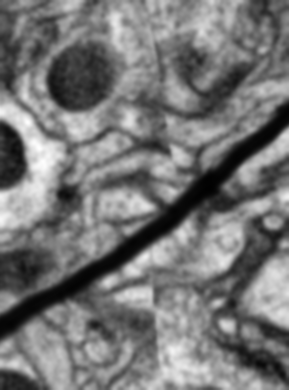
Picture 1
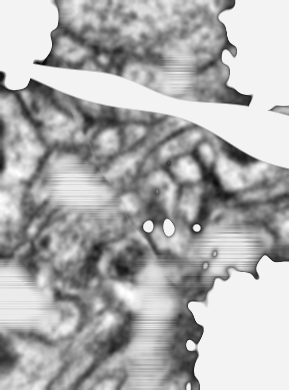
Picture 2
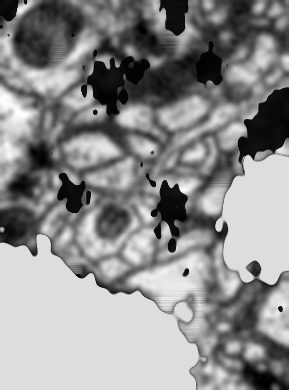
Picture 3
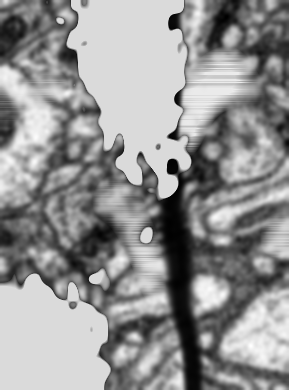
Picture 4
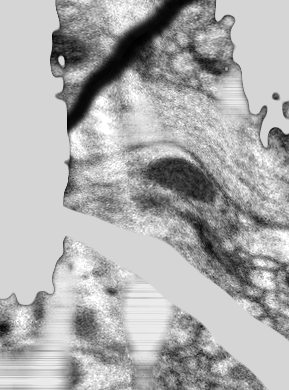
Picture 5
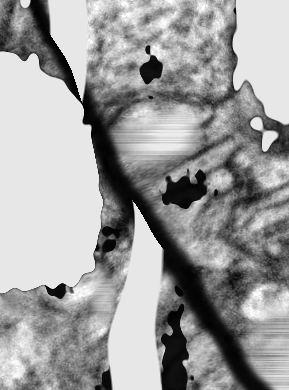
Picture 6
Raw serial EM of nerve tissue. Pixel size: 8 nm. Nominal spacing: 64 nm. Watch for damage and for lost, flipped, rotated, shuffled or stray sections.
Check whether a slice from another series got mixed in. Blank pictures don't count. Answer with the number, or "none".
5

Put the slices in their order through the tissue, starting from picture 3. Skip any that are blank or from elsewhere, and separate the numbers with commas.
3, 1, 4, 6, 2

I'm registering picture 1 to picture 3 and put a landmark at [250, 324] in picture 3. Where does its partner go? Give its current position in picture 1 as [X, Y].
[245, 300]

